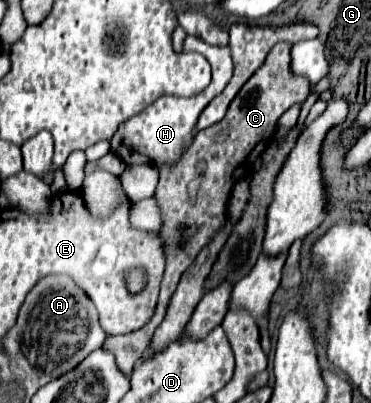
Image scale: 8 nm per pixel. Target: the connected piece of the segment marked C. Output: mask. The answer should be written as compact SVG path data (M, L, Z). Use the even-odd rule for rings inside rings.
M280 42L276 44L270 54L266 56L264 64L258 72L242 86L238 96L228 108L226 120L200 130L186 154L176 164L162 166L160 168L160 182L156 188L156 200L162 210L162 232L164 238L164 250L166 250L166 272L160 286L160 298L154 312L154 318L134 334L122 334L122 336L108 336L104 346L108 350L114 350L118 368L130 376L134 364L144 356L144 352L150 346L152 334L158 328L158 324L166 316L168 302L180 282L180 276L184 270L194 262L198 252L210 242L210 236L214 236L226 222L226 202L230 198L230 190L234 182L248 172L252 172L252 166L256 158L266 150L268 142L272 142L276 124L280 116L294 104L304 104L310 94L310 82L304 76L298 76L290 68L290 48L292 44ZM200 178L200 190L196 196L196 204L188 202L188 180Z

